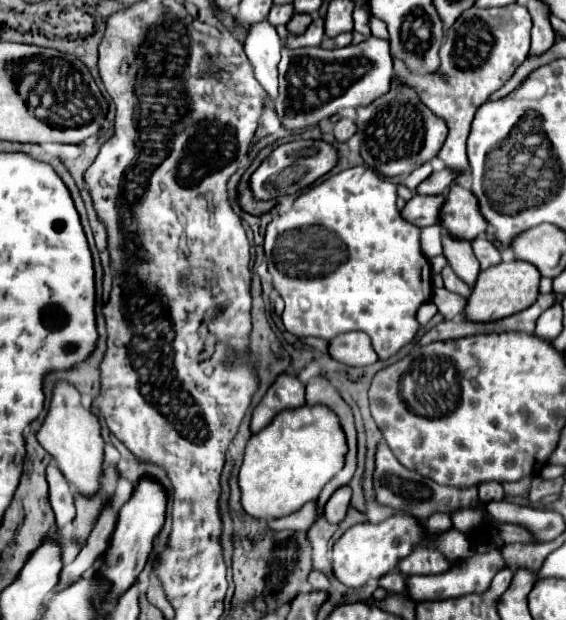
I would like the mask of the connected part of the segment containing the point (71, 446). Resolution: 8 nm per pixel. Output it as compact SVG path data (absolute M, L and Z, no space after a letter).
M58 382L54 386L50 410L36 438L44 446L44 450L56 460L68 484L82 496L92 498L100 488L100 480L104 474L104 440L100 436L98 418L90 410L82 408L80 398L80 392L72 384Z

